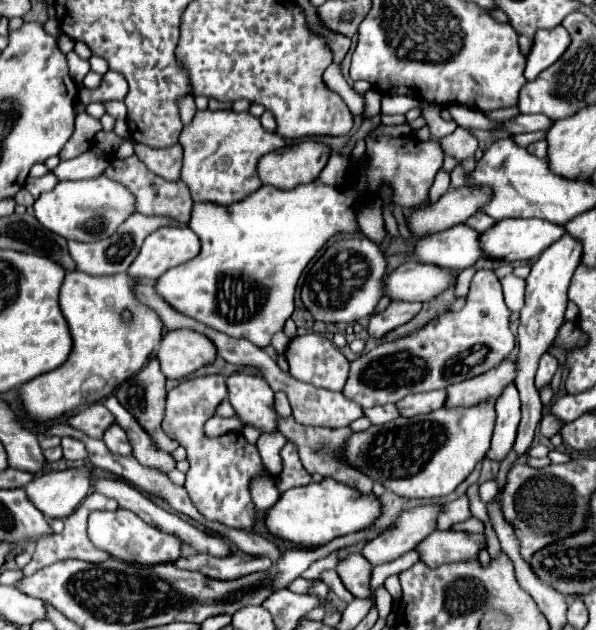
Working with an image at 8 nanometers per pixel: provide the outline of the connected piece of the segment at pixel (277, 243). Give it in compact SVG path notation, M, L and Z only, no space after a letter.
M421 101L421 104L423 106L421 114L430 130L431 139L419 141L417 137L367 135L365 137L367 161L347 177L345 187L329 187L321 179L315 179L307 185L297 185L287 191L263 185L261 189L253 191L253 195L227 207L215 203L195 203L189 227L201 239L201 253L195 259L177 265L169 269L165 275L161 275L157 279L157 293L165 297L165 301L179 313L185 313L217 331L223 331L231 337L249 339L261 349L271 345L271 337L283 329L285 321L293 313L295 287L303 269L333 235L339 233L353 235L361 231L357 225L357 207L365 199L379 197L383 185L391 189L393 203L403 209L417 209L429 199L429 187L433 185L433 179L443 165L443 151L439 147L439 137L449 135L458 124L455 121L445 121L441 117L445 105L429 101Z

